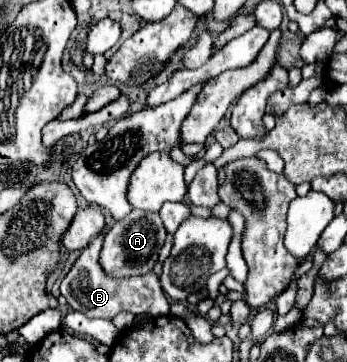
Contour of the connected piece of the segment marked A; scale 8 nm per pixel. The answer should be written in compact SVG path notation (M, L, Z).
M132 210L124 220L116 222L110 228L110 232L104 236L98 264L110 278L144 276L158 262L158 252L164 244L164 238L166 238L166 230L158 214L144 212L144 210Z

